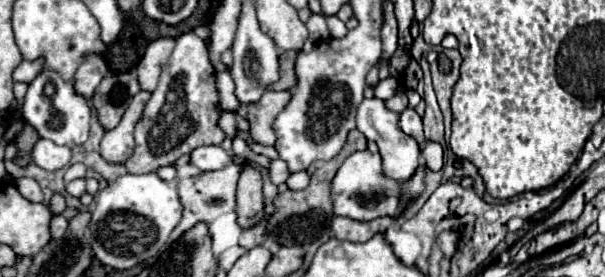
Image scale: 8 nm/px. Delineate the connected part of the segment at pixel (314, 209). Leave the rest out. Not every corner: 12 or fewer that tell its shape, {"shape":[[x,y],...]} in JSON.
{"shape":[[351,130],[305,190],[275,198],[267,234],[281,246],[317,240],[333,218],[331,180],[343,160],[367,148]]}

